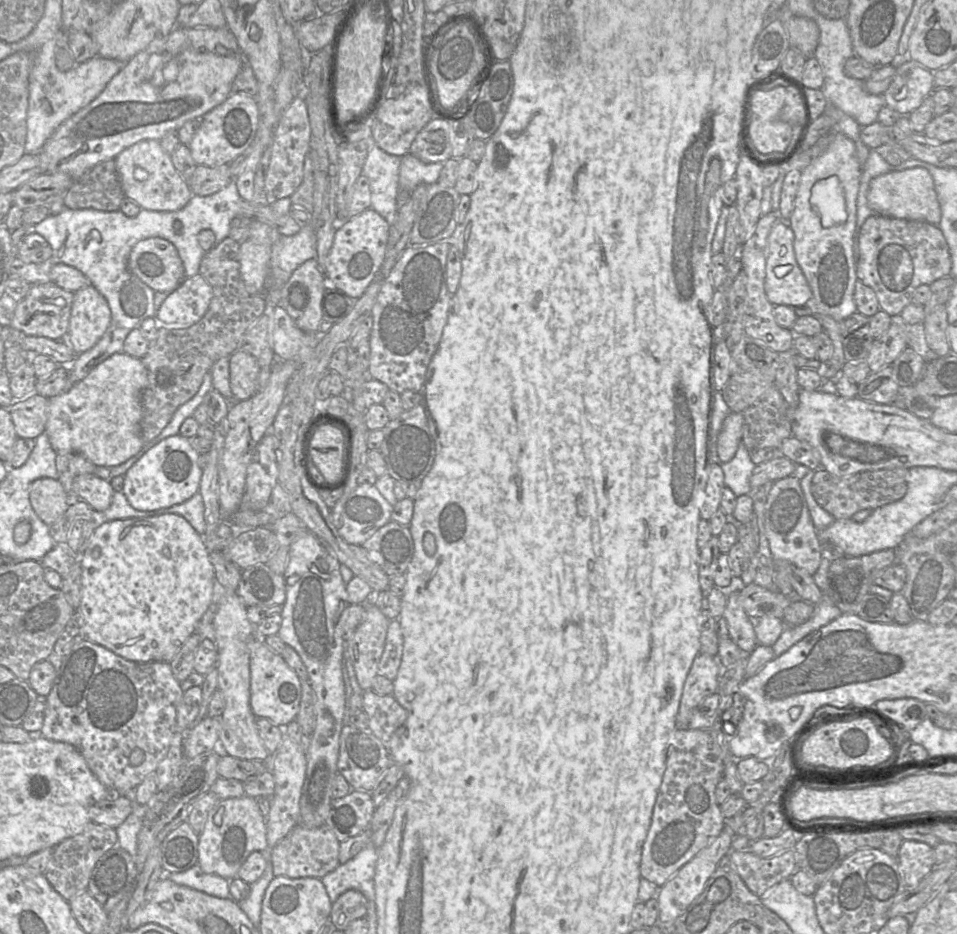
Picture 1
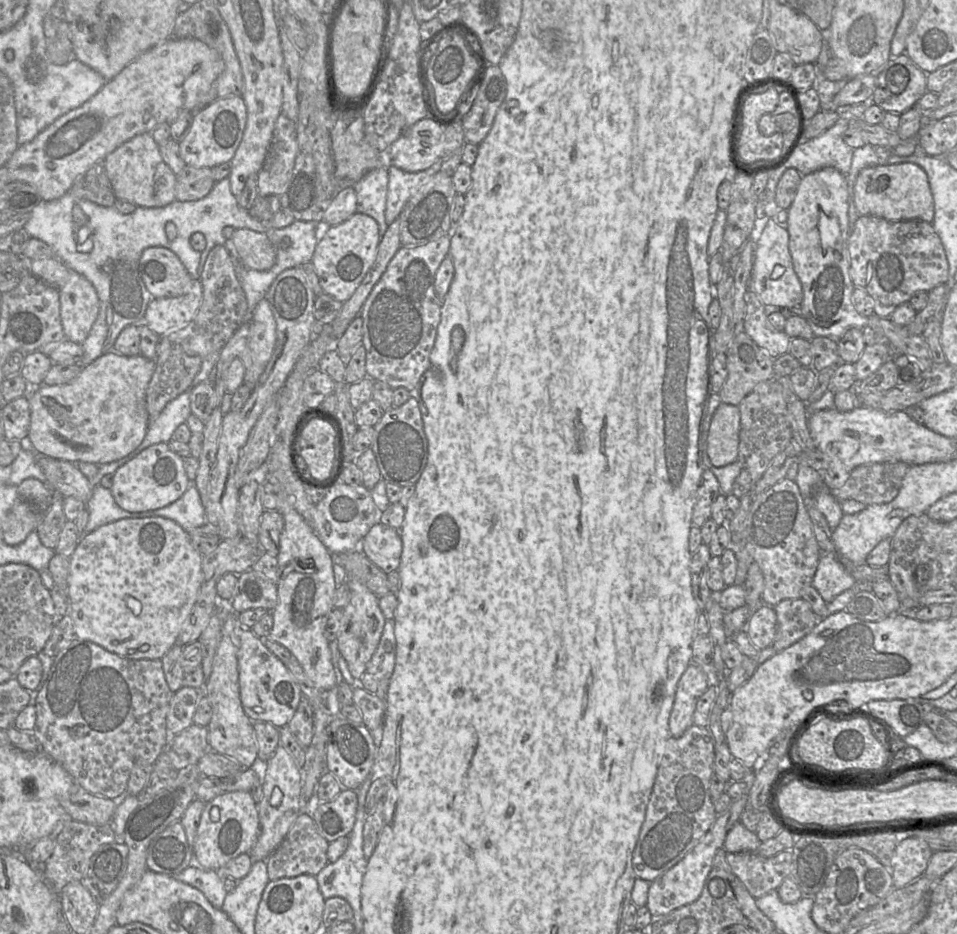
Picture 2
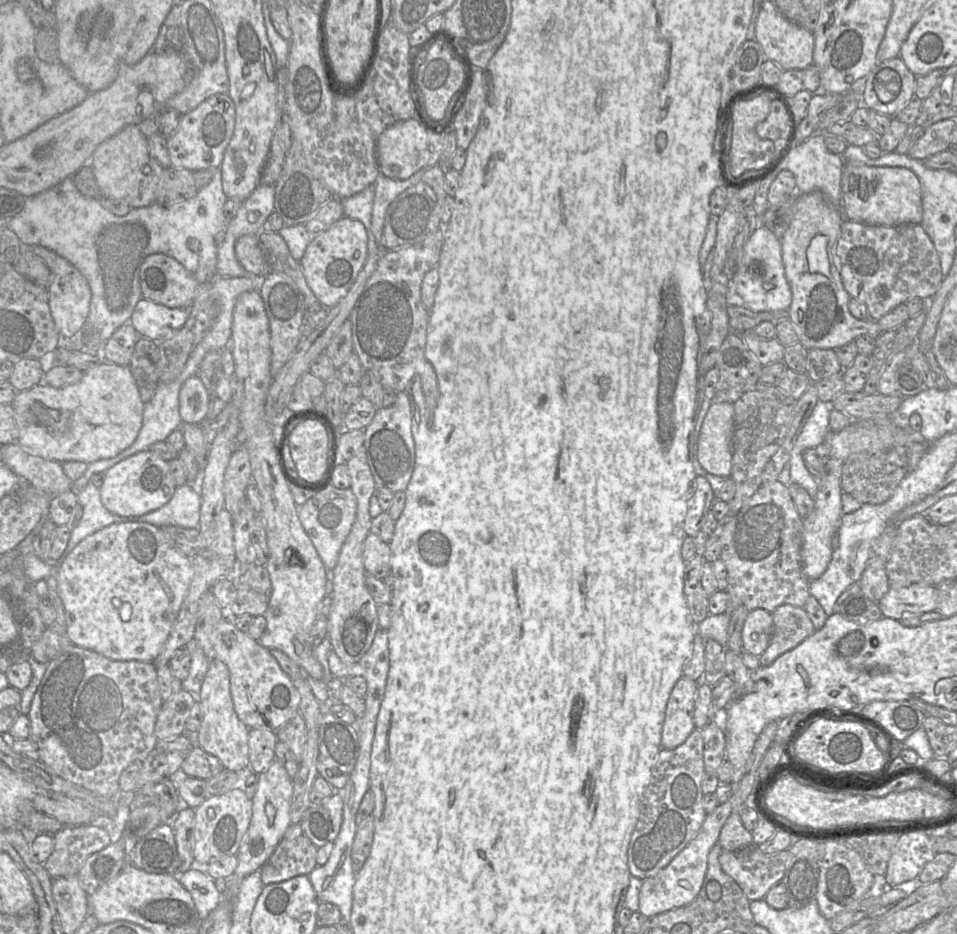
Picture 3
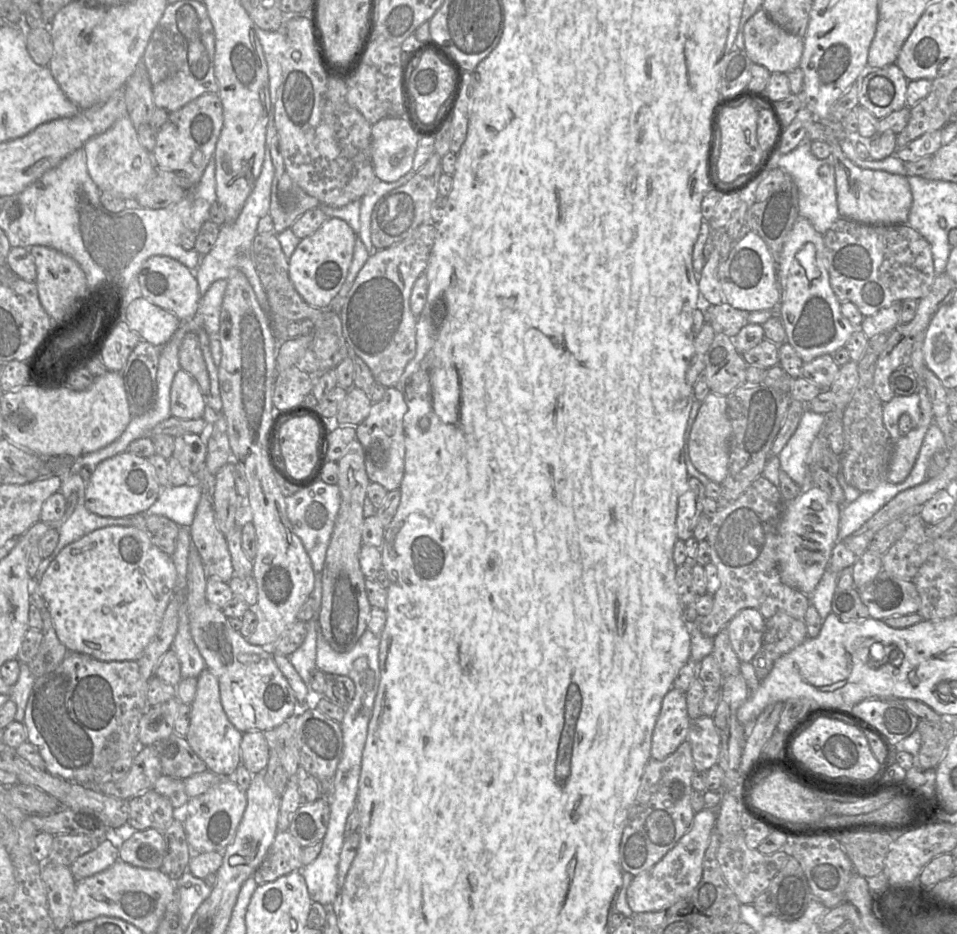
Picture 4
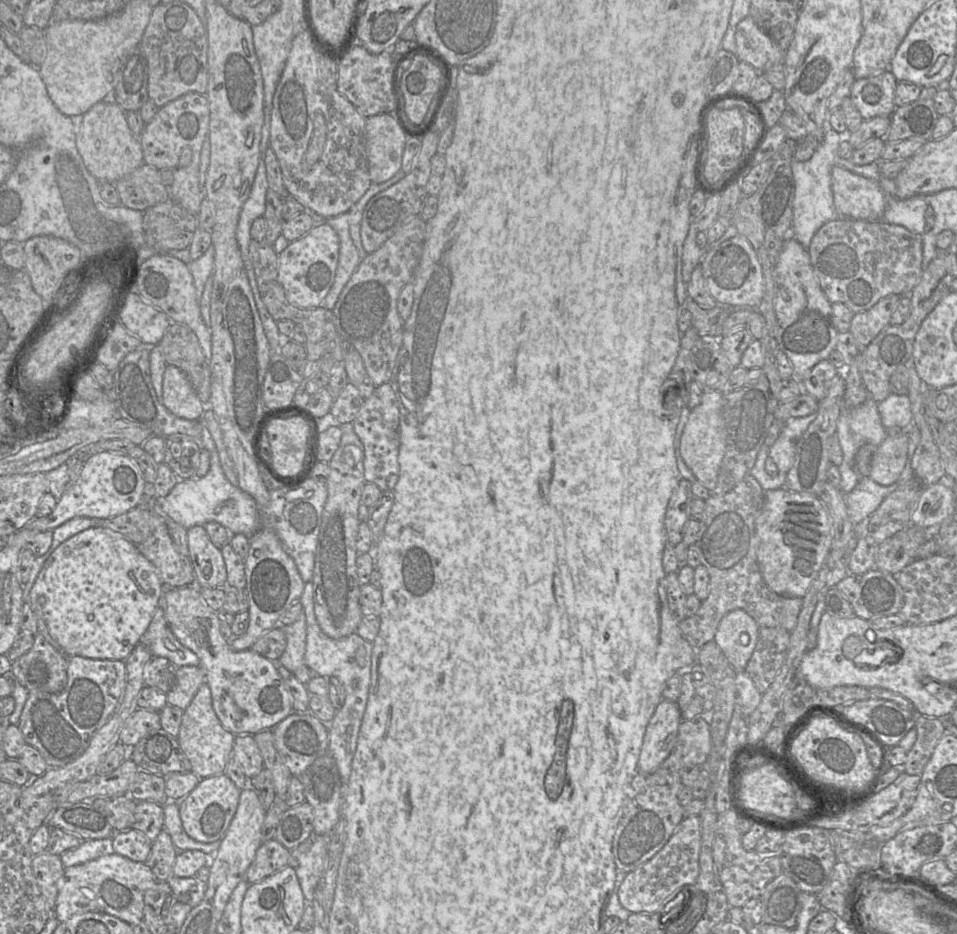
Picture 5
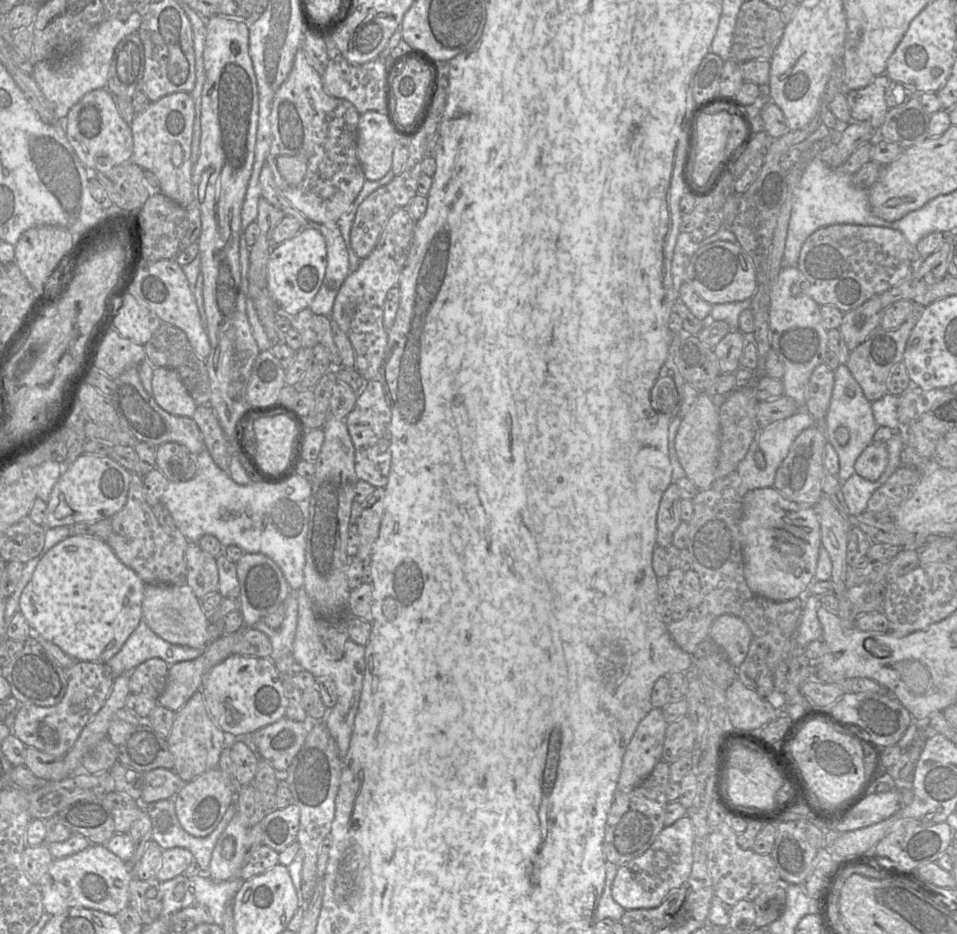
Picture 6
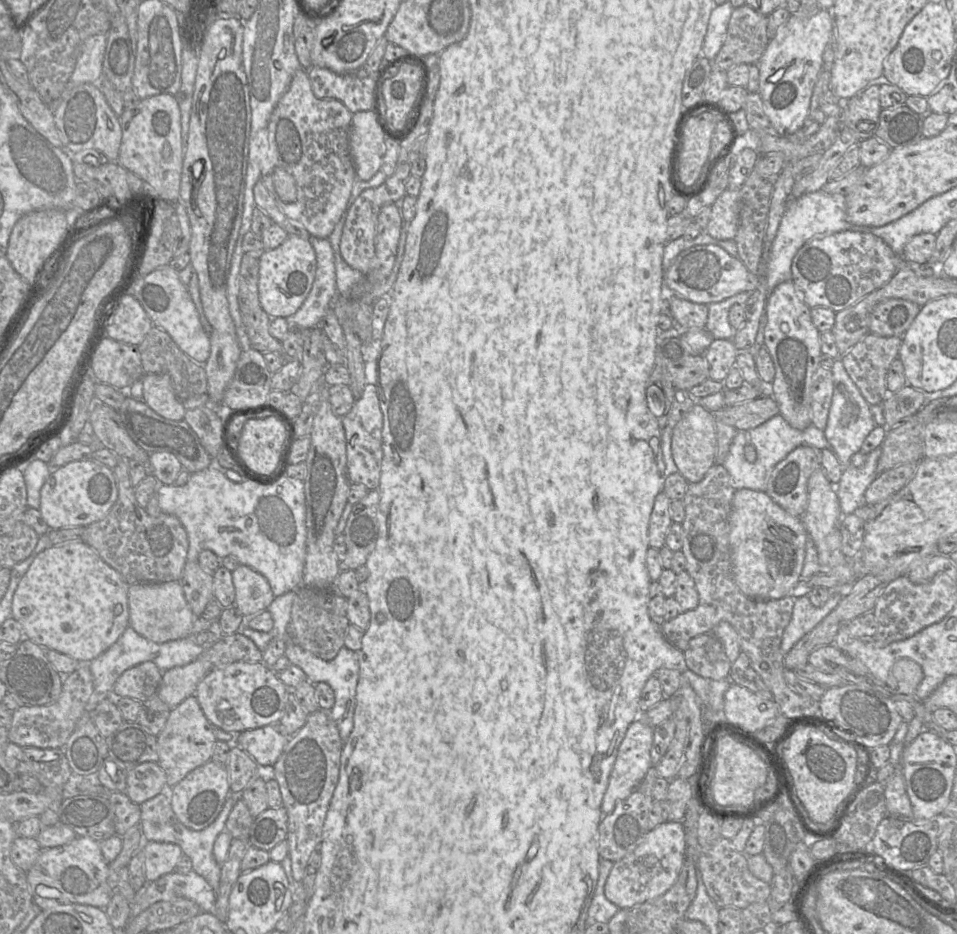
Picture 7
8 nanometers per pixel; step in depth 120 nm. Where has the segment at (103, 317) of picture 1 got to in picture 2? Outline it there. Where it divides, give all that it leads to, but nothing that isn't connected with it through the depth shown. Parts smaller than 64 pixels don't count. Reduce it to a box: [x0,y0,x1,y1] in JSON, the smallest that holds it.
[59,271,99,344]

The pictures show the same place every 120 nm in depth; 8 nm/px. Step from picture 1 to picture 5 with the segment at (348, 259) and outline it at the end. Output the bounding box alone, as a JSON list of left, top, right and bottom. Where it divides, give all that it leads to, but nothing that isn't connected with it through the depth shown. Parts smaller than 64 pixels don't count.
[278,223,340,308]

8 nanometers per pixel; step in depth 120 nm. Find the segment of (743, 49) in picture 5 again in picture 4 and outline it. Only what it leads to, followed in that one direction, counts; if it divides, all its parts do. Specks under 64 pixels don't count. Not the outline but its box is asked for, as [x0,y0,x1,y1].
[744,8,804,73]

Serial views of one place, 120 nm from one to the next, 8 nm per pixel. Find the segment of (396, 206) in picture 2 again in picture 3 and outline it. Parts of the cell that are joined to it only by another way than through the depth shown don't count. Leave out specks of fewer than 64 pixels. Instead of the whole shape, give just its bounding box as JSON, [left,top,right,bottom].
[371,167,431,244]

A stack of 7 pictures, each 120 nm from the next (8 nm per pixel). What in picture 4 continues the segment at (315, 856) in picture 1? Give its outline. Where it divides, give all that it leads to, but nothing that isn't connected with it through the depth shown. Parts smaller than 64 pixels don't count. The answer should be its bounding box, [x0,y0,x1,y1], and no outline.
[253,832,303,885]

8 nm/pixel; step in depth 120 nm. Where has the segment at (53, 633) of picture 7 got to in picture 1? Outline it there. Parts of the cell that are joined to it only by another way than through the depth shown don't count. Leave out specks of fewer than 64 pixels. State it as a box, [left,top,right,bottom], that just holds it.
[75,514,218,663]

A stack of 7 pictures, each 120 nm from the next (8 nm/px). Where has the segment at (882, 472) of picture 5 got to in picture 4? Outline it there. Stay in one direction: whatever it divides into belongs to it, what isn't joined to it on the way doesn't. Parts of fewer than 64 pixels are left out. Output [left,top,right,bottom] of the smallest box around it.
[887,377,933,483]

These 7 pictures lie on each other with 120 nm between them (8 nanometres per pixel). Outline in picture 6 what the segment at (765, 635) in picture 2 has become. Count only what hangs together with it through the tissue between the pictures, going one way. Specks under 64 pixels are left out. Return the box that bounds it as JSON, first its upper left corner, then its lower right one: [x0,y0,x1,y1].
[709,614,753,669]

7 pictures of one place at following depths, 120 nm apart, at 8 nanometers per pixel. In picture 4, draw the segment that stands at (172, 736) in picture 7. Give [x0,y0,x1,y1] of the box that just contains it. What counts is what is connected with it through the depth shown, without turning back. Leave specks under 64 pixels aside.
[185,668,243,776]

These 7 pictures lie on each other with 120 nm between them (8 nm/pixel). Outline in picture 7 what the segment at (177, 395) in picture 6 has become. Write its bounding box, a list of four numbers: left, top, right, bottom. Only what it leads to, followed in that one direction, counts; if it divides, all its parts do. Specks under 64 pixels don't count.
[142,374,187,420]

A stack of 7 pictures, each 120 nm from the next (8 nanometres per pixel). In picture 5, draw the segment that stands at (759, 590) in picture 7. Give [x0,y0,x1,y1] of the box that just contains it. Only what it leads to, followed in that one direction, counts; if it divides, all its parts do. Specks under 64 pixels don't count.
[755,488,832,598]

